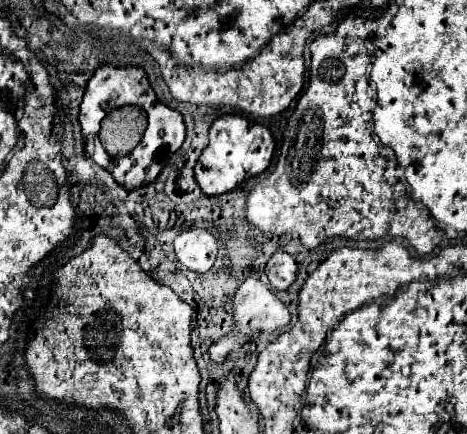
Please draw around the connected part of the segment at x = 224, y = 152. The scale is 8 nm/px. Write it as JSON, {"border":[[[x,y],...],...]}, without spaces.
{"border":[[[239,114],[219,116],[211,124],[209,144],[203,148],[195,164],[195,180],[207,196],[229,192],[241,182],[261,174],[273,158],[273,148],[275,148],[273,136],[263,124],[247,120],[245,116],[239,116]]]}

